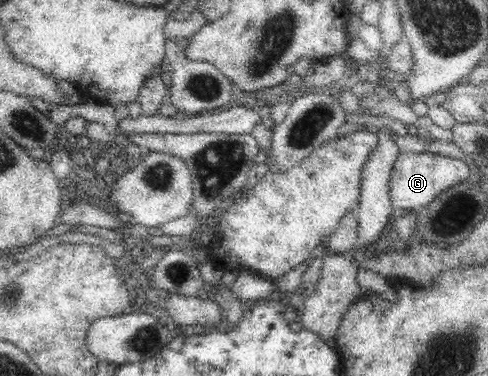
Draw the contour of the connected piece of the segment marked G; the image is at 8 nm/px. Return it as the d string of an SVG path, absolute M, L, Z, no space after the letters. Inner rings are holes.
M398 153L390 181L392 206L401 210L415 211L431 204L443 191L471 178L469 163L429 153Z

